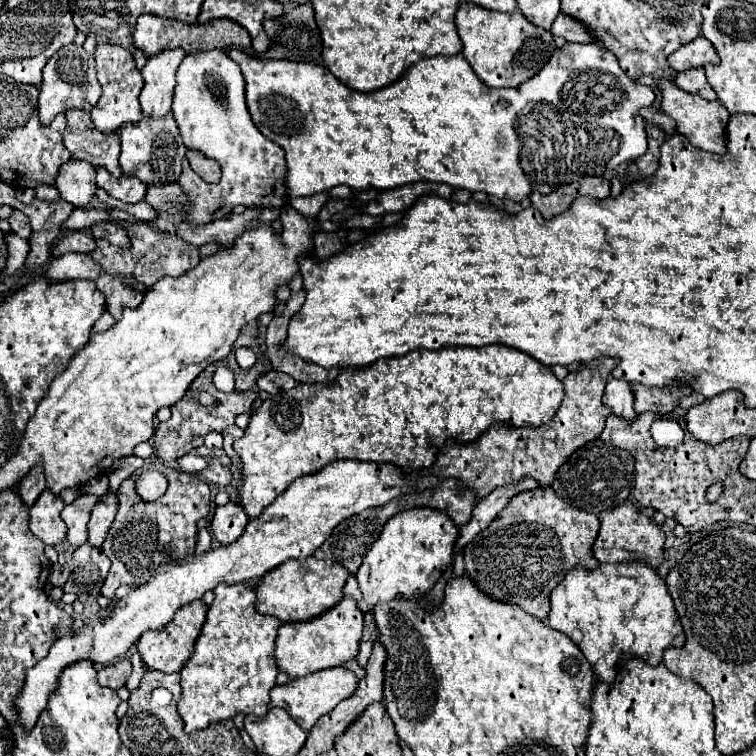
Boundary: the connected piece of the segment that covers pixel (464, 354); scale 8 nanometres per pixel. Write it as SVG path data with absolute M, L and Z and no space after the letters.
M448 346L448 348L440 348L440 350L414 350L406 356L398 356L398 358L382 358L366 368L360 370L342 370L338 374L336 380L332 382L322 382L322 384L296 384L292 390L284 392L282 396L270 396L266 398L260 408L250 416L250 424L244 430L244 436L240 440L234 442L234 450L238 452L238 456L244 462L244 482L240 484L240 498L242 498L242 506L246 510L246 514L250 518L258 516L268 504L274 502L276 496L280 496L298 476L310 474L310 472L318 472L320 468L324 468L326 464L334 462L334 460L344 460L344 458L356 458L356 460L366 460L366 462L392 462L404 470L416 470L416 468L428 468L434 458L444 450L444 444L448 440L458 440L458 442L470 442L476 440L482 432L486 432L494 422L506 422L506 424L514 424L514 426L542 426L546 424L556 410L560 408L564 398L564 386L562 382L552 374L552 370L544 364L540 364L538 360L534 360L532 356L518 352L514 348L508 346L480 346L480 348L470 348L470 346Z

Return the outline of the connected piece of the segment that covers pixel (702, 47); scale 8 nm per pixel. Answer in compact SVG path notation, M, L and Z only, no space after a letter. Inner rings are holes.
M698 36L692 42L688 42L682 48L678 48L676 52L672 52L668 56L668 62L676 72L680 72L680 70L704 66L708 62L718 64L718 54L716 54L714 46L704 36Z

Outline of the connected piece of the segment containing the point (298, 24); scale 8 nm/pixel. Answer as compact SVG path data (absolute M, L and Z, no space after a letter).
M298 4L288 14L282 14L278 18L266 18L264 20L264 32L270 38L270 48L264 54L258 54L260 58L284 58L284 60L296 60L296 62L322 62L322 40L318 26L314 22L314 10L312 4Z

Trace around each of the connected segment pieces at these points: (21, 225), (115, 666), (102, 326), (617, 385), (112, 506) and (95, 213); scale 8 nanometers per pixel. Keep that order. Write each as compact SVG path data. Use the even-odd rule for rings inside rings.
M14 208L12 216L8 220L10 220L10 228L12 228L14 234L18 234L20 238L30 238L30 234L32 234L30 218L24 212L20 212L18 208Z
M120 658L120 660L114 660L114 662L110 662L110 664L106 664L98 670L98 682L102 686L108 686L108 688L116 690L116 688L122 688L126 684L130 672L132 672L130 660Z
M108 308L102 312L102 316L98 318L98 322L94 324L94 328L92 328L92 332L94 334L98 334L98 332L104 332L104 330L108 330L112 324L114 324L116 320L110 316L110 312L108 312Z
M610 378L602 396L602 402L610 406L610 410L622 418L634 418L634 392L626 380Z
M106 494L96 502L90 522L88 522L88 542L90 544L102 546L116 512L118 512L118 496L116 494Z
M74 208L72 214L66 218L64 226L68 230L86 230L92 224L104 222L104 220L112 220L106 210L98 210L98 208Z

